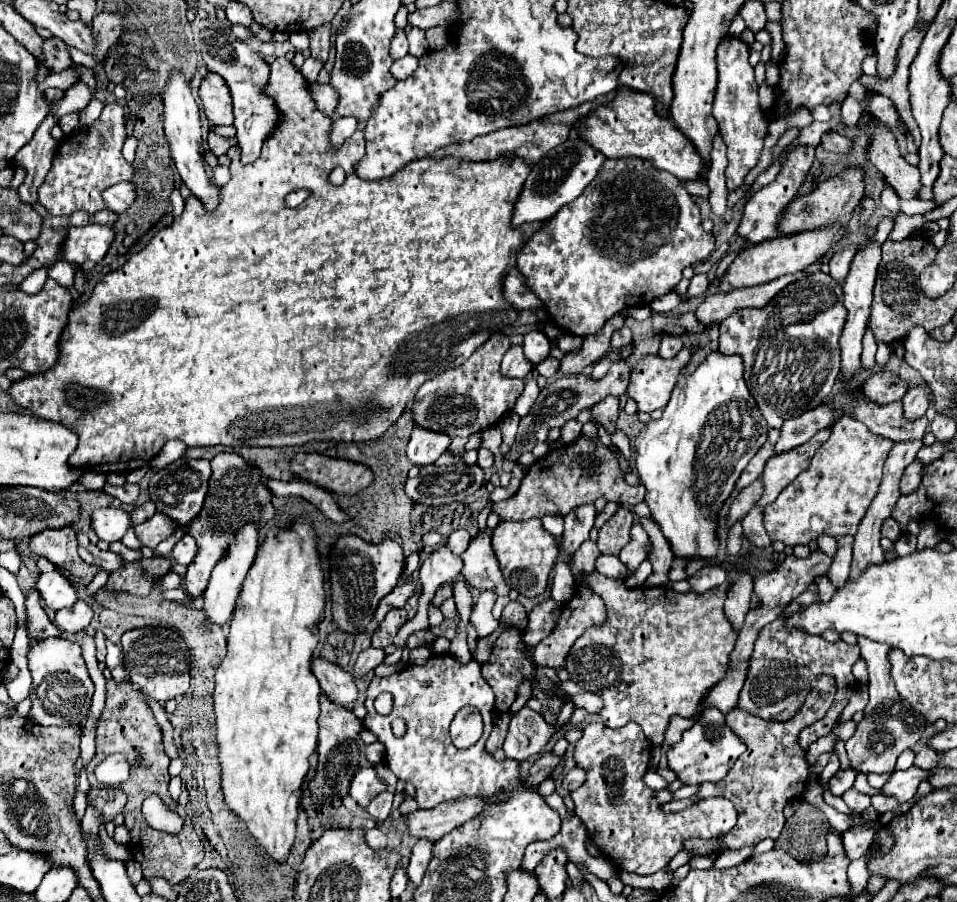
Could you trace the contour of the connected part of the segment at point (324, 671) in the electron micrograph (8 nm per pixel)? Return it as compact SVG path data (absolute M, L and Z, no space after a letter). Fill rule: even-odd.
M313 659L313 675L317 677L323 693L333 703L345 709L353 709L353 703L357 701L359 693L353 677L347 671L325 659Z

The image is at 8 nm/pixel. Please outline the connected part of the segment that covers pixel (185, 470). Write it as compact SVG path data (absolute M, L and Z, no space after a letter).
M181 457L173 463L169 463L165 469L157 471L151 481L149 481L149 495L153 503L157 505L159 513L165 513L169 519L175 521L179 529L189 531L189 525L195 517L199 517L207 489L209 489L209 479L211 479L211 465L207 459L191 459L191 457Z

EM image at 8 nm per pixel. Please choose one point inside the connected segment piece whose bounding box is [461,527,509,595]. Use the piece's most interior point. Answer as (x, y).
(481, 569)

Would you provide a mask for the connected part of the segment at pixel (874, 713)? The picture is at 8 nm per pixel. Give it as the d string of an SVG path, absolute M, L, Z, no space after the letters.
M857 637L857 645L861 649L861 659L869 669L869 703L865 707L865 717L857 725L855 735L845 743L849 759L853 767L861 773L891 773L895 771L895 761L905 749L913 749L925 731L925 717L917 713L909 701L901 699L897 693L891 673L887 653L891 647L871 641L867 637Z

